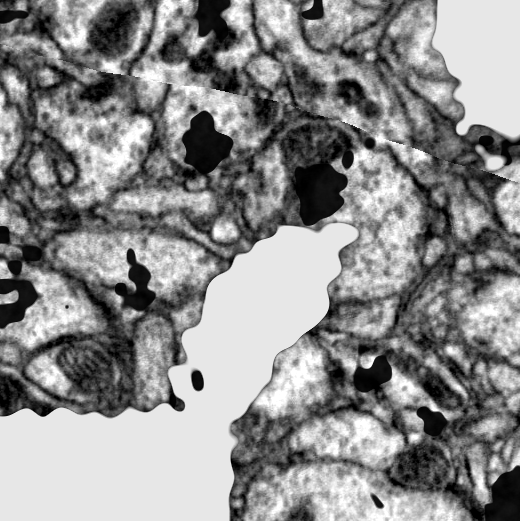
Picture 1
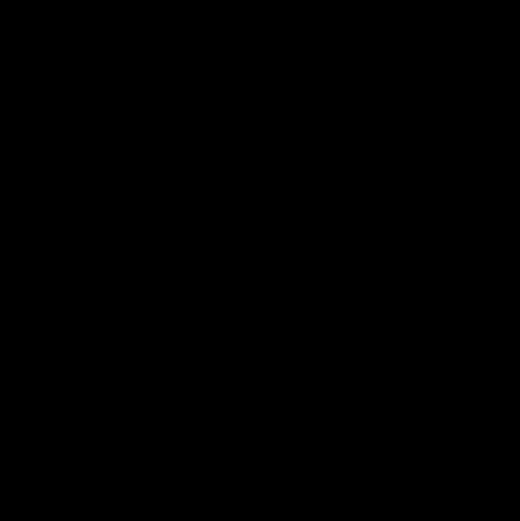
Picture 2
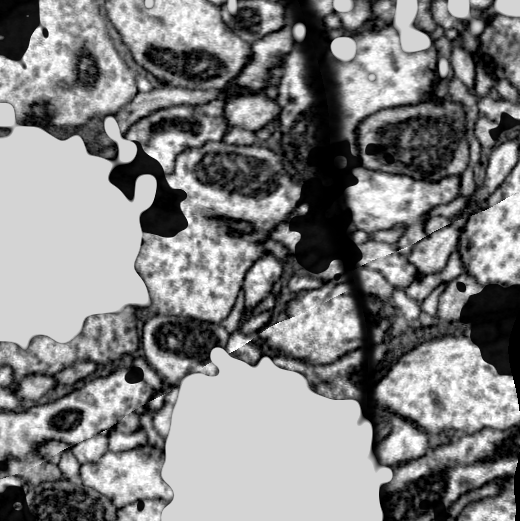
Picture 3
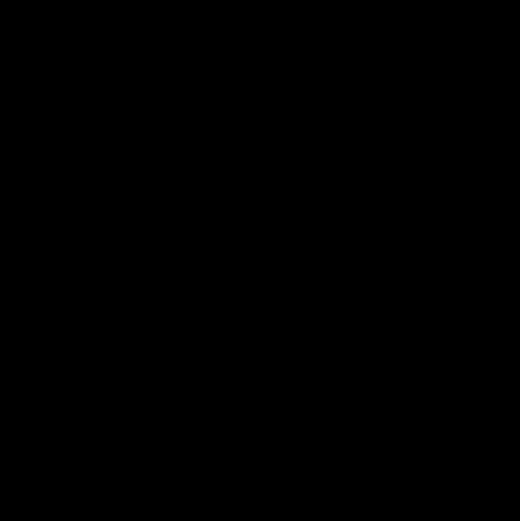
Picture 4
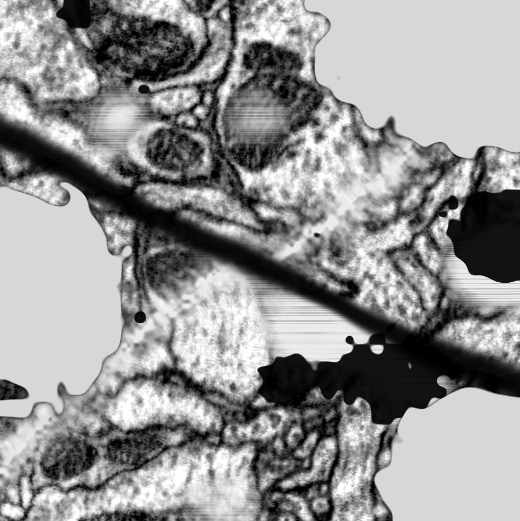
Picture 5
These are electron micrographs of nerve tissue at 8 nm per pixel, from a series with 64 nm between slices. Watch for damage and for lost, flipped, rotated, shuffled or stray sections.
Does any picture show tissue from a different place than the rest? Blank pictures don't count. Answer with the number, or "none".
none

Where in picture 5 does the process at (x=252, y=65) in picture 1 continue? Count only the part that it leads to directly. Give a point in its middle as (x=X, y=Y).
(x=173, y=101)

